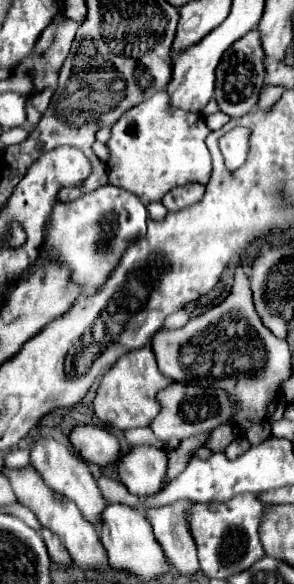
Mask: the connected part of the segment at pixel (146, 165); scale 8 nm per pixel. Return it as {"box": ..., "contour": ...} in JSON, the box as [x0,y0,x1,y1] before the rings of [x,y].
{"box":[106,92,212,204],"contour":[[[156,92],[148,100],[124,112],[112,126],[112,136],[106,142],[110,150],[108,182],[136,194],[144,204],[162,200],[166,192],[180,184],[200,182],[206,184],[212,172],[210,152],[204,144],[210,130],[202,114],[170,110],[166,92]]]}

